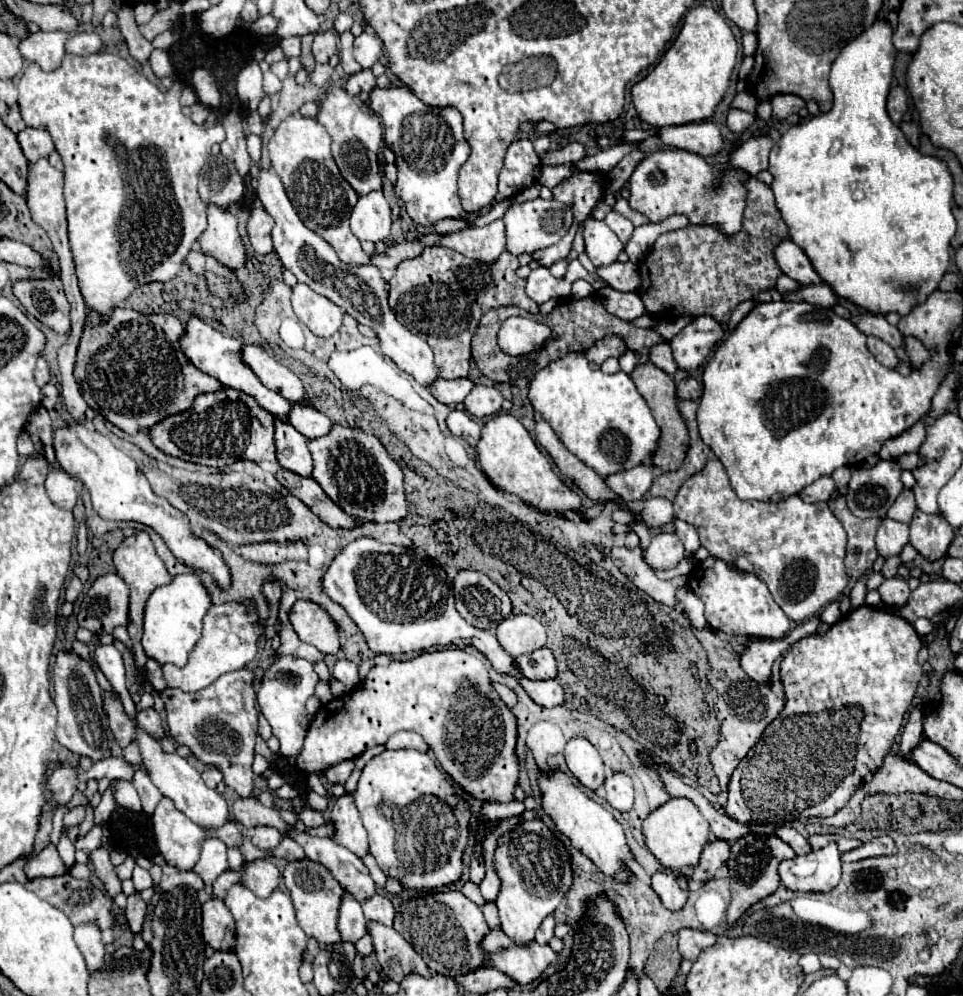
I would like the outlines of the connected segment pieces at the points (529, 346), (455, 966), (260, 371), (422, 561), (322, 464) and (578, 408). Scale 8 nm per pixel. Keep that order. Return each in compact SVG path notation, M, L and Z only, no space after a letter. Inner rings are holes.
M509 317L497 335L499 349L505 355L521 357L531 351L541 351L551 339L551 325L529 319L529 317Z
M461 891L431 893L427 897L403 901L395 915L395 931L419 951L427 967L445 977L459 977L479 967L487 967L481 941L489 935L483 911Z
M245 345L241 351L241 361L261 379L265 387L277 391L287 401L305 401L305 389L297 375L293 375L285 365L277 363L265 349L257 345Z
M359 537L345 545L321 579L323 591L339 603L357 623L373 653L413 653L433 645L471 645L485 653L501 673L519 675L491 629L477 629L455 609L453 583L439 561L413 549L381 543L373 537Z
M335 423L327 435L309 439L307 443L313 457L311 477L347 515L375 523L401 521L407 515L403 471L371 431Z
M569 353L563 359L557 359L549 363L545 369L541 369L529 387L529 401L551 423L559 439L565 443L565 447L581 459L587 467L591 467L601 477L607 477L615 471L631 469L635 465L647 463L647 459L653 455L659 439L659 427L645 403L645 399L637 393L631 377L623 371L615 375L605 375L603 371L593 371L585 359L583 353Z

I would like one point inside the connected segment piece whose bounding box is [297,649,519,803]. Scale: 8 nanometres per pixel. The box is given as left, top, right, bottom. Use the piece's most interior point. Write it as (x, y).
(418, 695)

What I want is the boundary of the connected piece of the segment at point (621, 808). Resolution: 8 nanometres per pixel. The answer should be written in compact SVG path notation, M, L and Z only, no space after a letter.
M611 773L605 779L605 801L619 813L627 813L633 807L633 783L623 773Z

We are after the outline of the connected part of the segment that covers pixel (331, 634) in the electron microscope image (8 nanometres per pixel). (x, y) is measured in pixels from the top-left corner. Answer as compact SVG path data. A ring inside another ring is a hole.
M299 599L293 605L289 619L299 639L309 645L315 645L321 653L335 655L341 649L339 625L321 605Z

